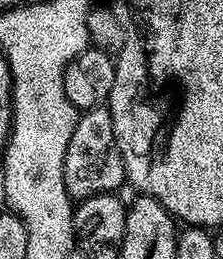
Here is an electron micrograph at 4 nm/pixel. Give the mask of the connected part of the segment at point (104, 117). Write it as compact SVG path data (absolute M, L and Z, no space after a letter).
M99 106L85 111L78 120L68 152L65 153L65 188L73 201L79 202L101 193L115 193L125 183L126 169L119 145L116 144L115 128L109 107Z

